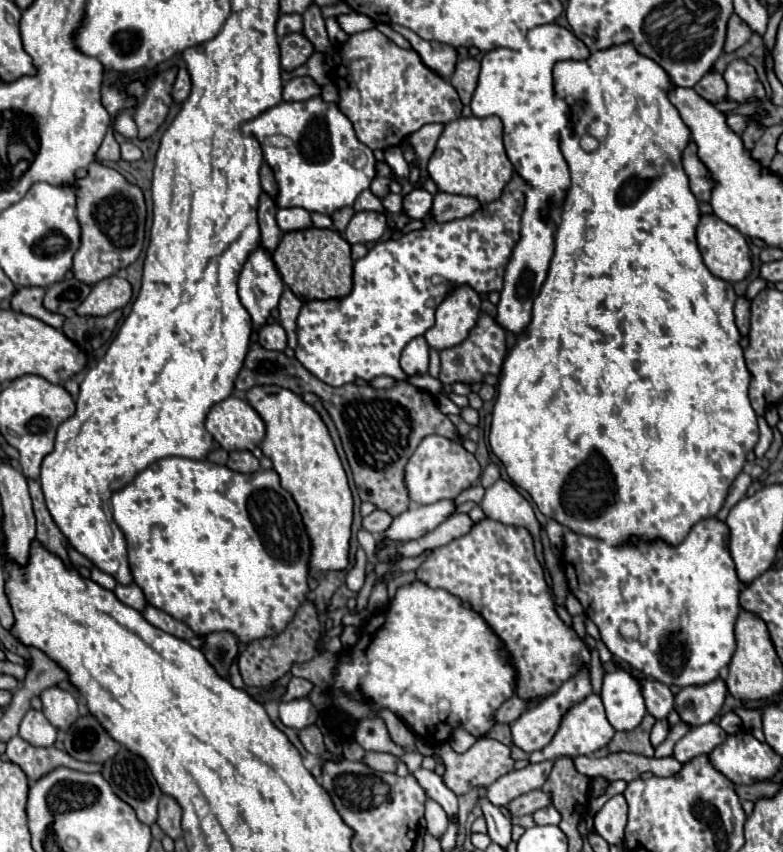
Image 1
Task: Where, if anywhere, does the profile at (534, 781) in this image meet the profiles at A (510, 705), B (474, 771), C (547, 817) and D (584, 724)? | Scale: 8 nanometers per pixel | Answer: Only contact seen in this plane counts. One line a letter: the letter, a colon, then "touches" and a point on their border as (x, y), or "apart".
A: apart
B: touches (498, 778)
C: apart
D: touches (541, 761)

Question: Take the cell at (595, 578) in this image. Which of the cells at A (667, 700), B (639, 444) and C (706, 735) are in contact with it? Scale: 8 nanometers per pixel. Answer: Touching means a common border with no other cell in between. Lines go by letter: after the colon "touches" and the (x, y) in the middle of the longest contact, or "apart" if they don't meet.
A: touches (659, 682)
B: touches (639, 536)
C: apart

